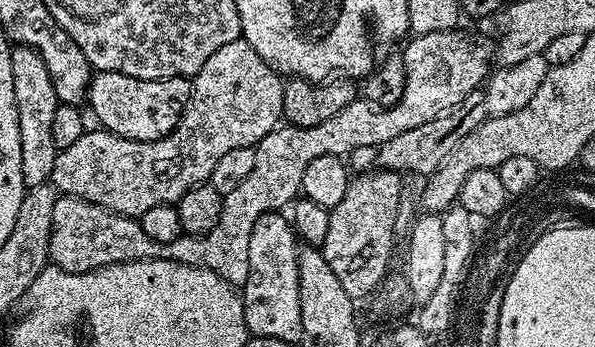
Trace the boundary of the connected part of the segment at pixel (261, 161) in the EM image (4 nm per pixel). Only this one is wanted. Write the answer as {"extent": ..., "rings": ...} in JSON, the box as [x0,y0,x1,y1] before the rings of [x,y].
{"extent":[48,28,490,287],"rings":[[[453,28],[442,32],[426,32],[417,34],[411,39],[413,42],[402,50],[406,68],[406,88],[402,92],[402,98],[393,106],[379,106],[363,96],[358,96],[353,102],[346,104],[342,112],[330,116],[330,120],[322,124],[314,124],[310,128],[281,124],[275,130],[271,130],[261,142],[256,143],[254,169],[246,175],[246,180],[242,180],[242,184],[238,184],[238,188],[234,188],[234,192],[224,195],[222,216],[218,216],[218,224],[214,224],[214,228],[207,234],[181,233],[180,237],[169,242],[150,240],[150,236],[142,232],[137,219],[109,210],[107,206],[101,206],[98,202],[88,202],[85,198],[60,194],[54,204],[52,235],[48,245],[49,259],[68,272],[90,272],[115,262],[134,262],[138,258],[161,258],[171,262],[203,266],[204,269],[213,270],[215,274],[222,276],[231,286],[243,287],[250,272],[250,232],[254,232],[258,216],[283,211],[301,193],[302,172],[306,172],[310,160],[318,160],[318,156],[350,156],[354,148],[366,146],[379,148],[386,140],[394,140],[394,136],[399,136],[401,132],[406,132],[409,128],[418,128],[418,124],[426,124],[426,120],[434,120],[448,110],[454,109],[459,102],[466,100],[470,92],[485,85],[490,73],[489,47],[487,50],[482,43],[471,42],[466,35],[459,34],[458,31],[459,29]]]}

